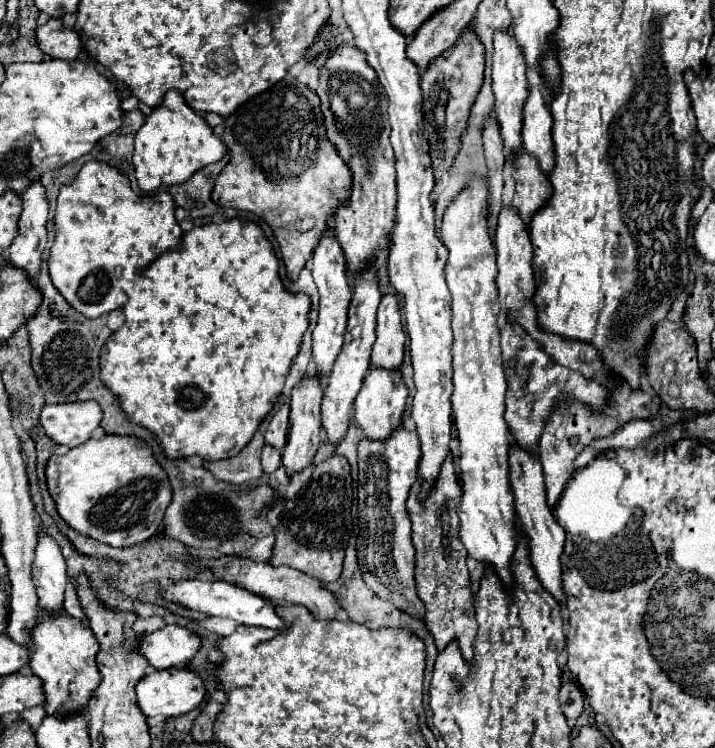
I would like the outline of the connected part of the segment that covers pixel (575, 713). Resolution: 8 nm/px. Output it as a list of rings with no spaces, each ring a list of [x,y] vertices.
[[[568,682],[560,688],[560,704],[562,704],[562,712],[566,718],[578,718],[582,714],[584,696],[582,696],[582,690],[578,688],[578,684]]]

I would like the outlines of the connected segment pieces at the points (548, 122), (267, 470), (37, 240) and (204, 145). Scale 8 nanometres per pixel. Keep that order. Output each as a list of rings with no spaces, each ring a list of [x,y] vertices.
[[[530,86],[530,94],[524,104],[522,144],[532,156],[538,158],[544,174],[548,174],[554,168],[552,114],[546,106],[546,96],[538,86]]]
[[[266,444],[264,450],[262,450],[262,470],[264,470],[264,474],[272,474],[274,470],[278,470],[278,466],[280,466],[280,450]]]
[[[40,182],[30,184],[20,198],[24,202],[24,210],[18,224],[18,236],[8,248],[8,264],[24,270],[28,280],[36,282],[42,266],[42,254],[48,244],[48,202]]]
[[[170,90],[162,104],[156,106],[148,116],[144,126],[136,132],[136,150],[134,150],[134,170],[138,186],[144,192],[154,192],[156,188],[184,184],[200,168],[222,160],[226,146],[212,132],[206,120],[196,114],[182,98],[180,92]]]

